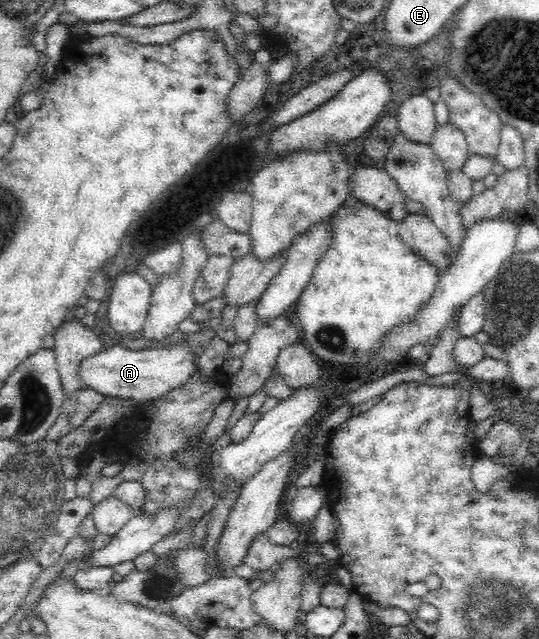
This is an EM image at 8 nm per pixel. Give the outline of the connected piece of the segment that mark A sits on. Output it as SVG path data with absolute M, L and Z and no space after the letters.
M180 343L161 350L130 350L125 346L113 346L83 359L77 366L77 379L85 388L99 391L103 396L148 402L183 385L195 370L197 357Z

